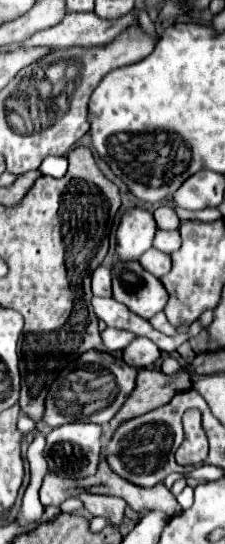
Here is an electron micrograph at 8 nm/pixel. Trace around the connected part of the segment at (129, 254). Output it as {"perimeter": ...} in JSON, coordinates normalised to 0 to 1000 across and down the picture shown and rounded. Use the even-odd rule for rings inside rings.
{"perimeter":[[[587,382],[569,386],[524,415],[516,438],[524,438],[524,452],[516,452],[516,467],[533,471],[533,478],[622,478],[631,463],[676,456],[676,441],[693,430],[693,408],[676,401],[667,390],[622,386],[622,382]]]}

